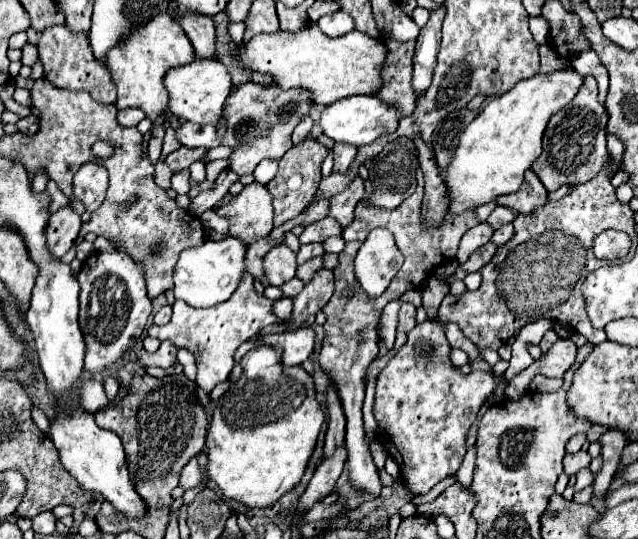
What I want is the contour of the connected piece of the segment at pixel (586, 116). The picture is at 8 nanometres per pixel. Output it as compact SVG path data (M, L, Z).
M586 77L578 95L550 117L542 139L542 155L530 167L548 191L556 191L562 185L586 183L608 167L610 155L606 149L606 123L608 113L598 101L598 85L592 77Z

